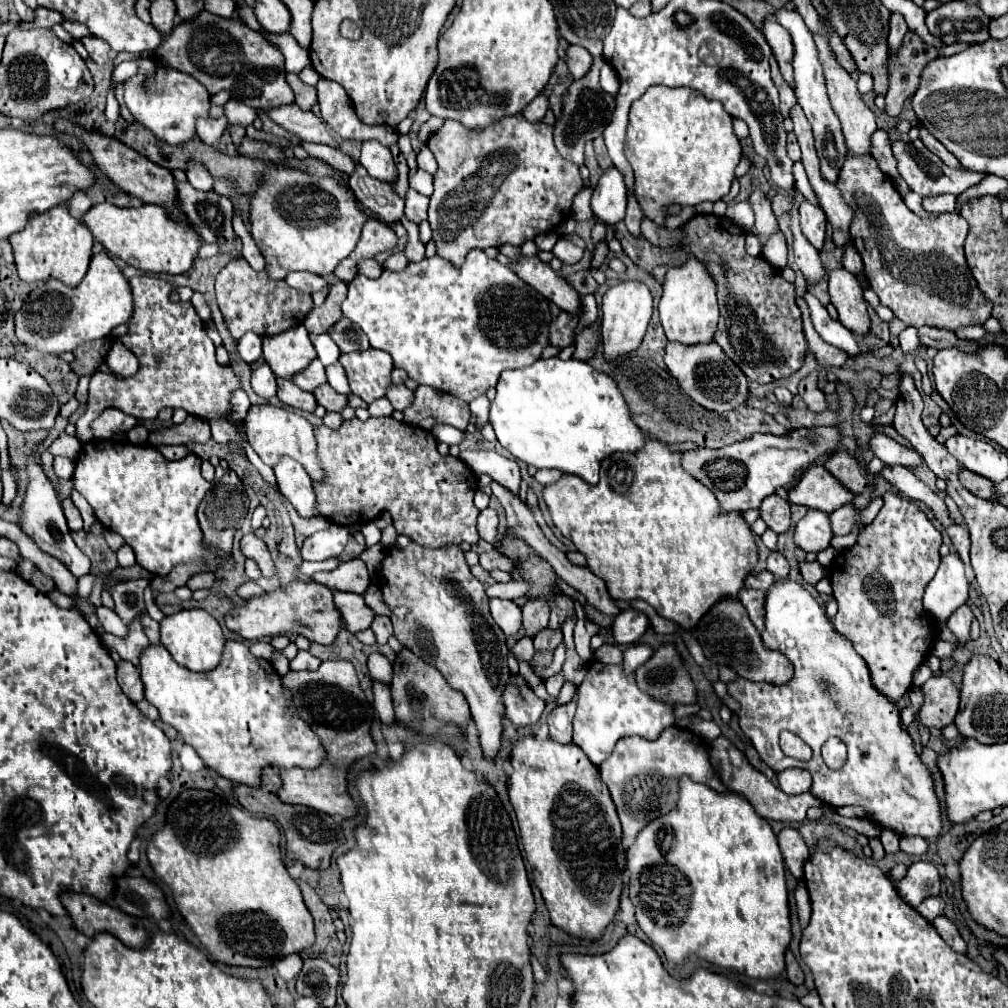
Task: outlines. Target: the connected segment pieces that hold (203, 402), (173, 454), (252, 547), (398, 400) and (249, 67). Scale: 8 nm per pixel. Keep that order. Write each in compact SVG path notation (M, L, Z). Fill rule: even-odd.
M132 277L130 279L132 299L134 299L134 313L130 319L130 331L120 337L128 349L138 357L140 369L132 377L118 377L114 373L94 373L90 381L88 391L88 403L86 413L76 421L76 433L80 439L92 439L90 435L90 423L108 407L116 407L124 411L126 415L134 415L136 419L154 419L160 409L172 407L172 409L184 409L184 411L208 411L208 413L192 413L204 421L228 421L232 415L230 411L230 397L234 391L242 389L240 379L228 365L220 365L214 355L214 343L208 339L204 331L202 319L196 315L192 303L172 303L170 291L172 285L156 279L156 277ZM154 357L160 359L160 365L154 363Z
M158 445L156 447L166 459L174 461L174 459L182 459L186 455L190 455L190 449L186 445Z
M248 533L248 535L244 535L242 541L240 541L240 549L242 549L242 553L244 553L246 557L252 557L252 559L258 563L262 575L266 575L266 577L272 577L272 575L274 575L272 557L270 557L268 547L266 547L266 543L264 543L262 539L258 539L254 533Z
M390 385L390 387L386 389L386 397L388 397L388 401L392 403L394 411L406 409L406 407L410 405L410 395L412 395L412 391L406 389L404 385Z
M204 9L194 19L176 25L154 51L154 57L168 67L200 79L210 95L228 91L234 101L246 103L254 109L272 109L294 103L294 93L286 83L284 57L280 49L238 17L226 19Z

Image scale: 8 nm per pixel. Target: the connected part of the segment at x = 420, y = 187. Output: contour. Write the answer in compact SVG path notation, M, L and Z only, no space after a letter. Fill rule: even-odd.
M416 169L416 171L410 171L410 187L414 187L418 193L430 197L432 195L432 177L422 171L422 169Z

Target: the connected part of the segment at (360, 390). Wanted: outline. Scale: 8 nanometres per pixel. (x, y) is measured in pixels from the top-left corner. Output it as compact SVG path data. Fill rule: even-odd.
M378 349L352 351L340 355L340 363L350 381L354 395L362 397L366 403L382 397L386 383L390 383L392 359L388 353Z

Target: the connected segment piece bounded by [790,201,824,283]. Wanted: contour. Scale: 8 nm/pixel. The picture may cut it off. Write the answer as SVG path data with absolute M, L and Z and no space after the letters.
M790 201L790 229L794 235L794 257L796 257L796 265L802 269L802 273L806 275L808 283L818 283L824 277L824 267L820 261L820 253L812 247L812 243L808 243L808 239L804 237L802 229L800 229L800 215L798 215L798 205L794 201Z

